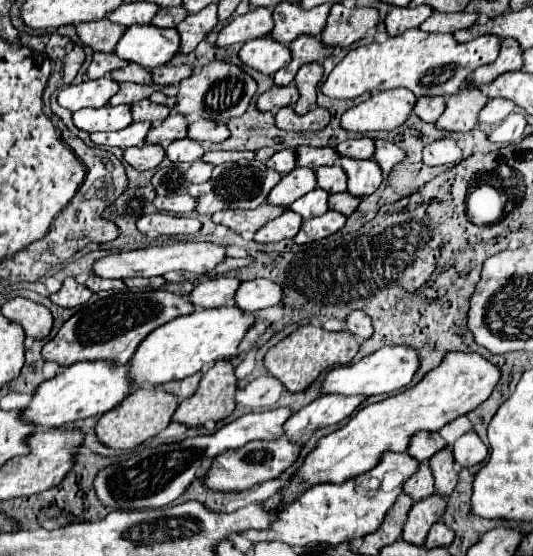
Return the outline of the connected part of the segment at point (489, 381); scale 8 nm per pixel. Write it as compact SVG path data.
M449 352L441 366L431 370L419 384L383 402L361 408L355 416L349 418L345 426L321 438L317 448L295 472L289 488L283 488L279 494L285 496L285 500L291 500L313 484L339 484L351 480L353 476L369 472L385 452L405 452L415 432L439 432L447 422L475 410L491 396L495 384L499 382L499 376L499 368L479 354Z

